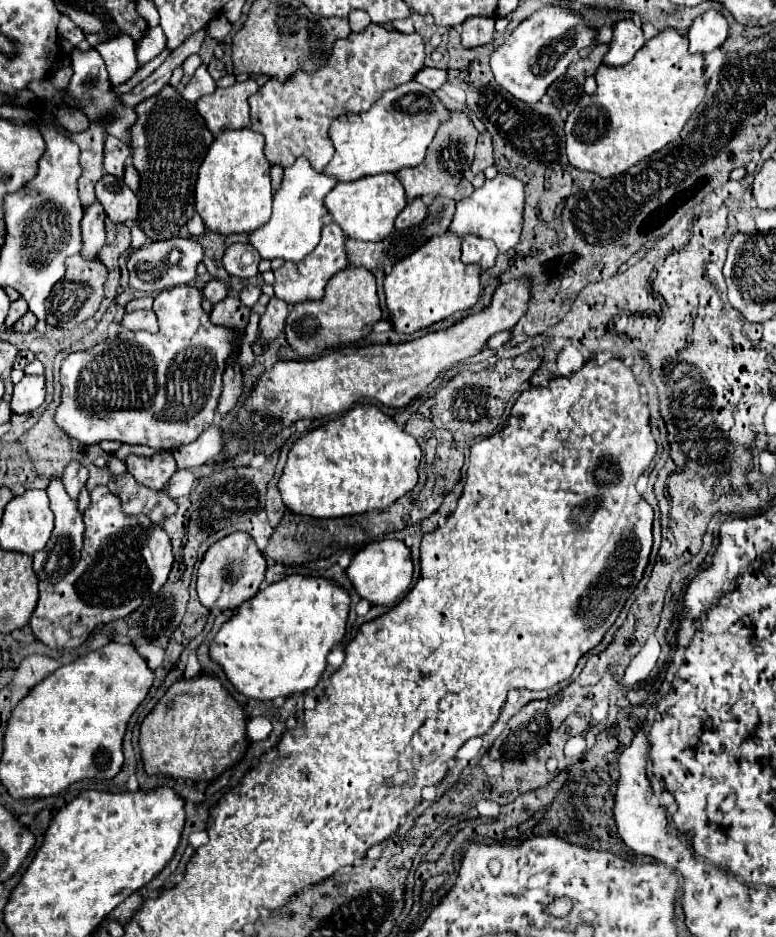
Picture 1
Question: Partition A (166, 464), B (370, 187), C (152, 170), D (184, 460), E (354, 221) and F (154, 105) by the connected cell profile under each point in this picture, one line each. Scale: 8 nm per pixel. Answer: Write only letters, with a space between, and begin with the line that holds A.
A
B E
C F
D

